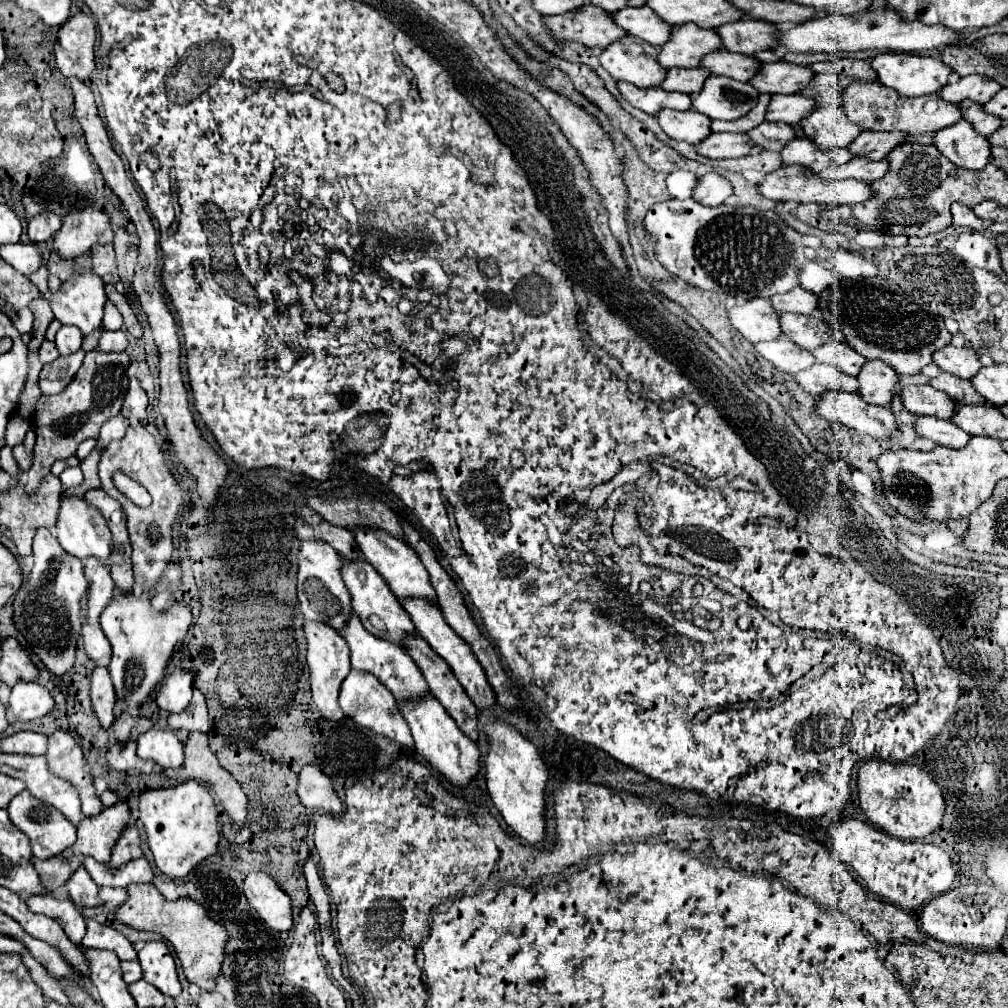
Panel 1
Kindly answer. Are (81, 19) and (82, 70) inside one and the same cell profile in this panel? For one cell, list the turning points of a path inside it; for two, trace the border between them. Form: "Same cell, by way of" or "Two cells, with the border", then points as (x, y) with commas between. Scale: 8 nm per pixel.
Same cell, by way of (88, 43)

